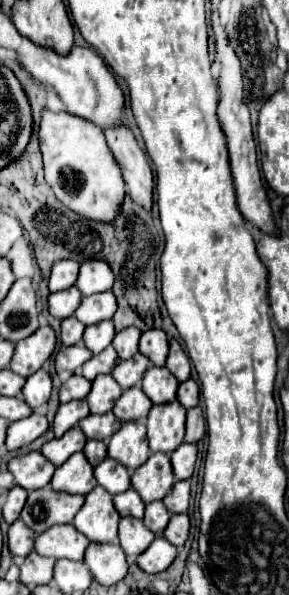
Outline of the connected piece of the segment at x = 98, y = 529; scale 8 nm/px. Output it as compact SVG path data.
M100 486L86 494L86 502L74 518L74 526L90 542L114 542L118 536L118 522L120 514L112 504L112 496Z

